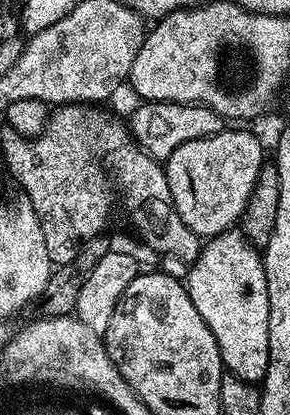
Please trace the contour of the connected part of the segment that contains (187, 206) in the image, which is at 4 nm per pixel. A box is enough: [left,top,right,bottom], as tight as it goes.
[163,128,265,236]

